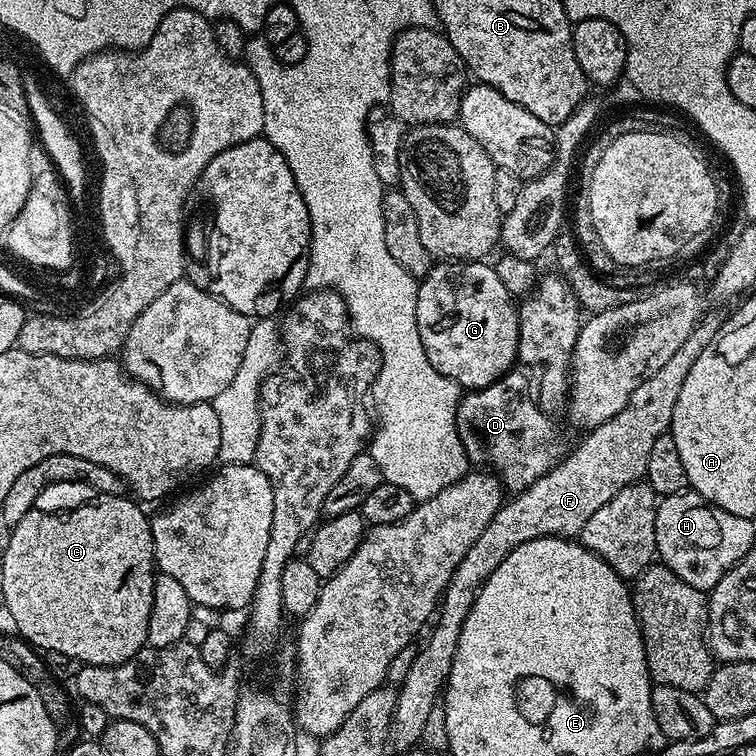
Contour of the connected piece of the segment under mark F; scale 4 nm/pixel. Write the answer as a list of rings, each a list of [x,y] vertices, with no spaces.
[[[709,311],[701,317],[696,329],[678,346],[675,354],[662,366],[662,370],[654,370],[634,394],[630,394],[630,402],[614,418],[602,422],[602,426],[591,429],[588,436],[576,449],[569,451],[564,459],[551,468],[538,482],[534,482],[524,492],[517,492],[507,502],[501,504],[498,514],[490,518],[490,526],[478,534],[478,538],[466,550],[466,558],[458,562],[450,582],[444,588],[443,597],[438,605],[438,617],[427,633],[428,641],[417,651],[414,663],[410,666],[406,678],[396,688],[396,705],[392,715],[392,725],[388,739],[391,747],[397,748],[400,754],[407,753],[409,748],[417,747],[422,738],[422,729],[430,710],[441,699],[448,683],[448,675],[454,662],[454,650],[458,650],[458,634],[462,630],[462,622],[466,622],[466,614],[474,604],[477,590],[498,570],[502,558],[510,554],[522,542],[530,542],[534,538],[547,536],[579,537],[582,526],[593,516],[618,490],[628,484],[643,481],[648,475],[650,449],[660,436],[671,429],[674,402],[678,402],[678,390],[682,390],[682,382],[686,382],[686,374],[690,374],[690,366],[698,362],[698,354],[718,334],[722,316]]]

